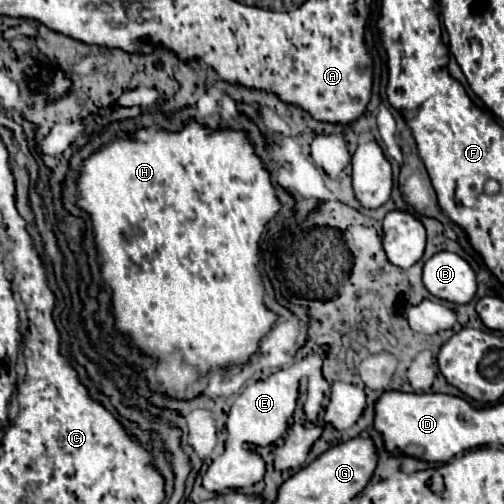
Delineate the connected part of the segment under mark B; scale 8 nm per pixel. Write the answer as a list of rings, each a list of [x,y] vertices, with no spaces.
[[[438,252],[424,262],[426,290],[452,304],[468,304],[476,294],[476,276],[466,260],[452,252]]]

